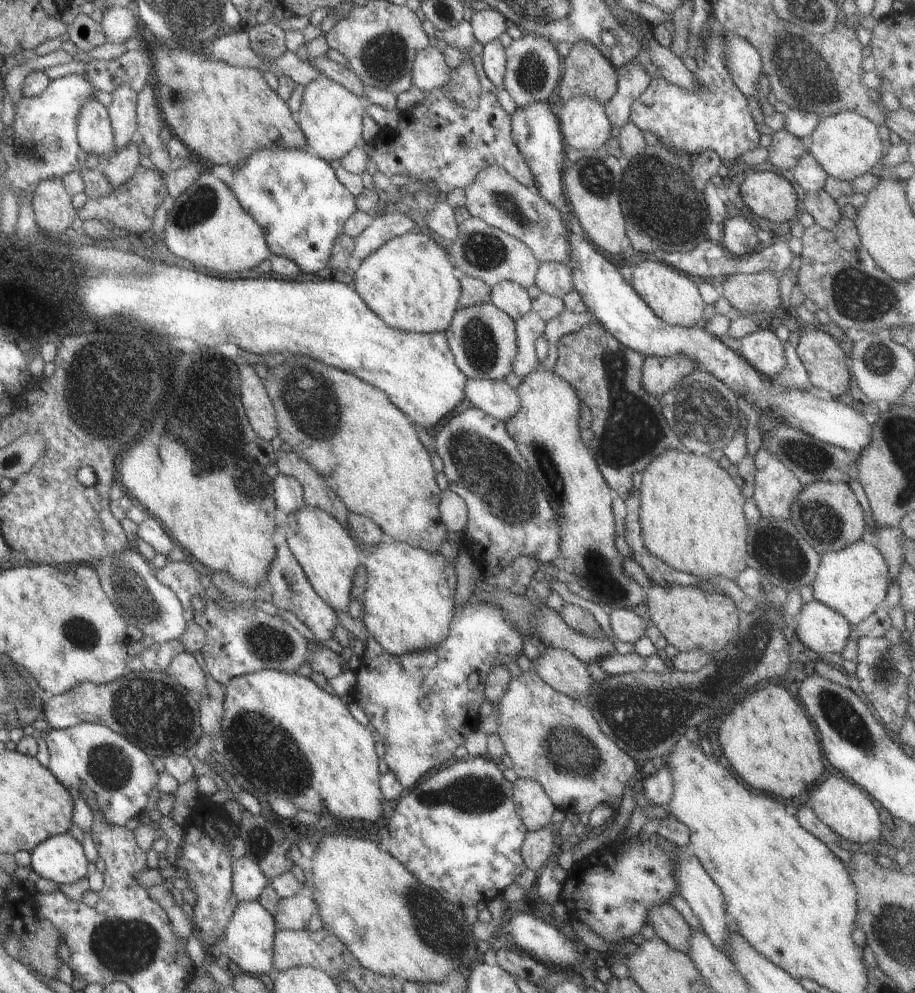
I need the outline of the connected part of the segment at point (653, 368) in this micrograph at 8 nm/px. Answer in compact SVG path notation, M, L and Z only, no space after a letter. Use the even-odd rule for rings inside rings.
M682 354L666 358L649 356L642 365L642 388L654 398L660 398L668 390L672 390L684 376L688 376L695 367L696 364Z

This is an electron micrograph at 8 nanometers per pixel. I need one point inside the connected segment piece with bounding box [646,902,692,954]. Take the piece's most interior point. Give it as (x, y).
(669, 925)

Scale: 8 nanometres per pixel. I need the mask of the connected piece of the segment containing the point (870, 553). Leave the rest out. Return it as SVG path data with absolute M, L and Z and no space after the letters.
M865 538L857 540L850 546L845 546L842 550L834 551L821 555L821 561L817 568L817 575L813 582L814 600L825 604L840 613L851 624L858 624L862 620L866 620L868 616L872 616L872 612L885 600L888 594L888 586L891 585L893 579L889 576L889 566L883 557L883 554L876 550L876 546L872 542L868 542Z

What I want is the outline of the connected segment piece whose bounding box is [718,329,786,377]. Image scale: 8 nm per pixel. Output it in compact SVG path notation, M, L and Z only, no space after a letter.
M759 329L740 339L726 334L718 340L764 377L776 375L786 365L785 346L770 330Z

